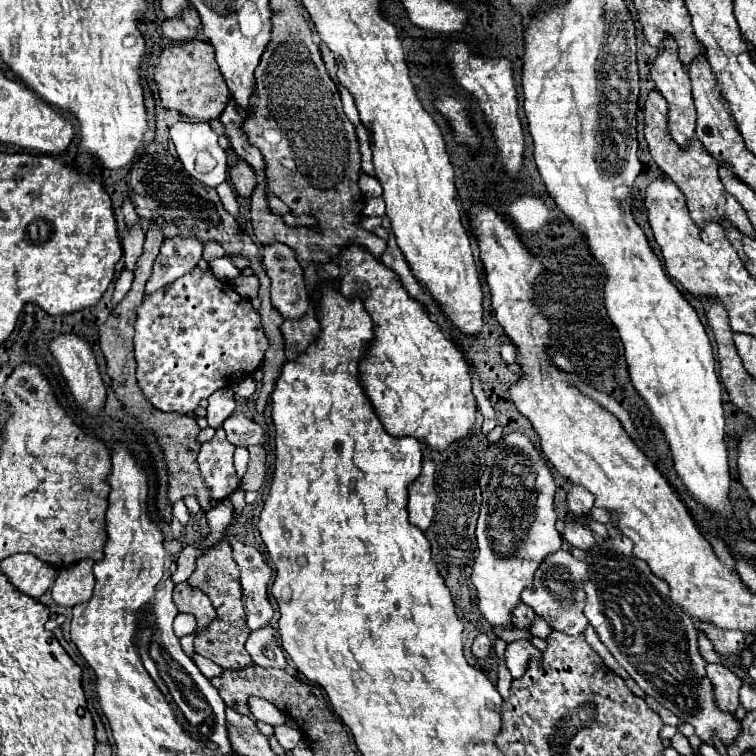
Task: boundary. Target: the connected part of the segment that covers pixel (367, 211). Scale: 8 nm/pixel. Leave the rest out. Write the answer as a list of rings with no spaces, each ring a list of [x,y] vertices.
[[[382,197],[370,199],[363,210],[363,214],[369,217],[384,217],[385,216],[385,202]]]

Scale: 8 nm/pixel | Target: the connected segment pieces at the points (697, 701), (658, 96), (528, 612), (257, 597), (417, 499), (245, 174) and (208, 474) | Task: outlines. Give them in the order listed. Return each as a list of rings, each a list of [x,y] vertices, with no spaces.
[[[619,532],[611,534],[607,540],[595,534],[595,546],[589,550],[587,564],[589,564],[589,580],[585,582],[587,592],[587,604],[585,604],[585,616],[589,624],[599,634],[601,642],[609,648],[609,652],[615,656],[615,660],[629,672],[629,676],[641,686],[641,690],[655,698],[659,704],[669,708],[673,714],[677,714],[683,722],[689,722],[695,726],[695,734],[705,744],[711,742],[711,732],[715,730],[717,736],[723,740],[725,746],[729,746],[741,726],[735,720],[733,714],[727,714],[719,708],[715,708],[713,698],[713,686],[711,680],[705,674],[705,660],[699,656],[697,648],[697,632],[693,618],[685,614],[669,596],[669,586],[653,576],[649,566],[633,556],[633,542],[629,538],[621,538]]]
[[[651,90],[647,100],[645,100],[645,108],[643,108],[643,116],[645,116],[645,140],[649,146],[649,154],[655,160],[655,164],[663,170],[663,174],[667,174],[683,192],[685,200],[687,200],[687,208],[691,212],[691,218],[697,226],[703,226],[703,222],[707,220],[719,220],[723,216],[727,216],[743,234],[755,236],[751,222],[747,220],[745,210],[741,208],[741,204],[723,188],[721,180],[719,180],[719,172],[717,172],[717,160],[705,150],[705,146],[701,146],[701,142],[691,140],[691,146],[677,146],[677,142],[673,142],[673,138],[667,132],[667,102],[663,98],[663,94],[659,90]]]
[[[519,604],[517,610],[513,610],[513,622],[521,630],[529,630],[531,624],[533,624],[533,620],[535,620],[535,616],[537,614],[529,606],[525,606],[525,604]]]
[[[231,538],[233,558],[241,570],[243,586],[243,606],[247,614],[247,626],[251,632],[269,624],[273,616],[273,606],[269,602],[267,586],[271,580],[271,568],[267,566],[261,552],[253,546],[245,546]]]
[[[425,460],[423,472],[409,486],[409,522],[421,530],[427,530],[435,514],[435,464]]]
[[[239,160],[239,162],[231,168],[231,180],[229,180],[229,182],[233,184],[235,192],[237,192],[239,196],[243,196],[243,198],[251,198],[255,186],[257,186],[257,178],[255,178],[253,168],[251,168],[247,162],[243,162],[243,160]]]
[[[223,428],[217,430],[213,440],[201,444],[197,464],[213,500],[221,502],[231,492],[235,492],[235,488],[239,488],[239,478],[233,466],[233,452],[235,446],[227,440]]]

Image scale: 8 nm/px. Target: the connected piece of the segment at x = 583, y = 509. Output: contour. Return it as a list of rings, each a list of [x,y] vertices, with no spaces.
[[[567,486],[567,500],[569,500],[569,510],[573,512],[575,518],[585,518],[587,512],[593,508],[593,494],[589,494],[581,486]]]

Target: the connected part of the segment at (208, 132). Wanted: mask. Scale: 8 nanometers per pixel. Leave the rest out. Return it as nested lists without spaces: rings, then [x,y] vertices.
[[[179,120],[177,124],[171,126],[169,136],[177,148],[177,156],[183,164],[183,168],[197,178],[199,182],[203,182],[205,186],[219,186],[223,180],[227,180],[227,154],[225,150],[219,146],[219,138],[213,132],[213,128],[209,126],[209,122],[187,122],[187,120]]]

